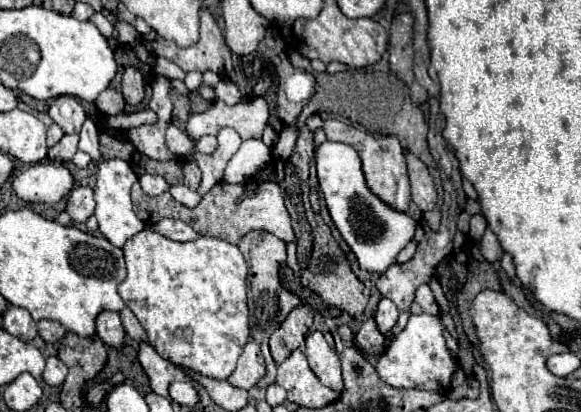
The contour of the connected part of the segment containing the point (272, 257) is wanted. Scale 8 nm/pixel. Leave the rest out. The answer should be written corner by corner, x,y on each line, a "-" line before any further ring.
252,231
250,233
250,297
248,297
248,309
250,309
250,329
252,329
252,337
254,341
262,347
262,353
266,357
266,377
260,381
258,389
264,391
268,385
272,385
276,381
276,363
268,353
268,339
270,333
282,325
282,321
288,317
288,313
298,307
302,301
286,291
279,280
279,269
286,261
286,243
282,239
278,239
272,233
260,233
260,231

